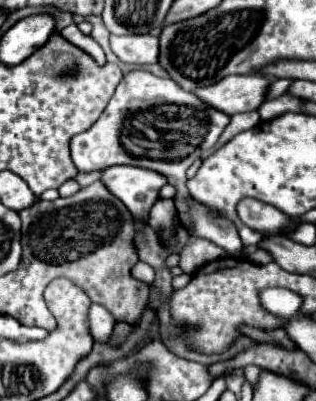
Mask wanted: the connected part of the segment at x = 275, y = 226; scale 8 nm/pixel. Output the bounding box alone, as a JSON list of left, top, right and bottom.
[238,198,290,236]

